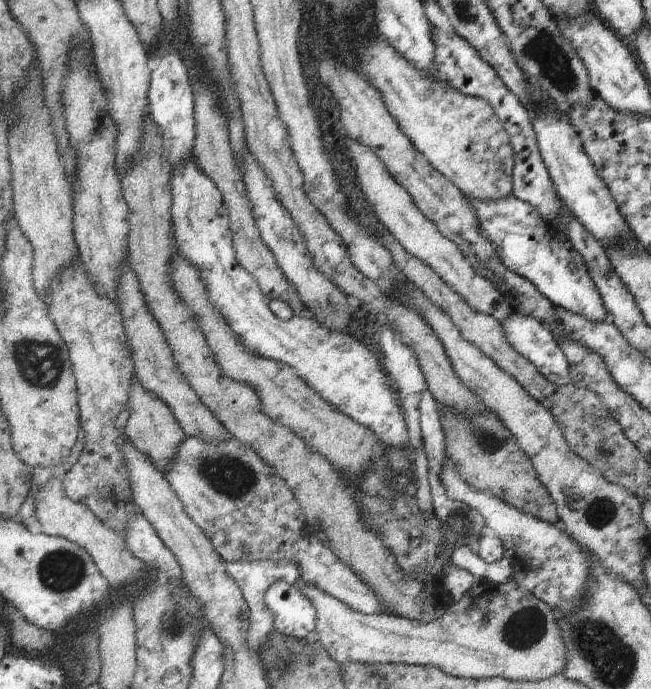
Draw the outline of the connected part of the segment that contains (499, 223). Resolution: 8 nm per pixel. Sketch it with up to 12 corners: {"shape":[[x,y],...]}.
{"shape":[[470,199],[502,264],[556,307],[610,316],[583,256],[522,199]]}

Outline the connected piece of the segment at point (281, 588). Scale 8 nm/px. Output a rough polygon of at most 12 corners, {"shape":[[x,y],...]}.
{"shape":[[286,581],[265,603],[274,631],[305,639],[317,625],[312,601]]}

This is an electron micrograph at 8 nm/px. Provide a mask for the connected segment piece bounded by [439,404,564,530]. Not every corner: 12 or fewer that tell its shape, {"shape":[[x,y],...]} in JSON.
{"shape":[[440,407],[464,481],[564,529],[531,460],[494,412]]}

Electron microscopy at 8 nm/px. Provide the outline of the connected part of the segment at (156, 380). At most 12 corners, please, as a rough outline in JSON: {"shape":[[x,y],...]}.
{"shape":[[121,267],[116,304],[136,380],[186,437],[230,438],[176,366],[139,280]]}

